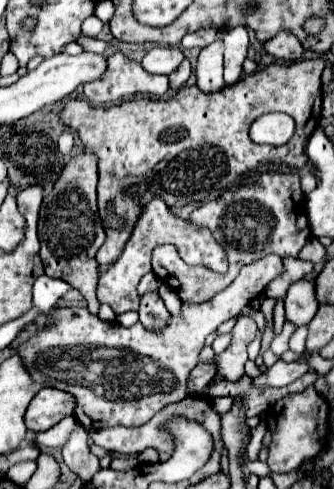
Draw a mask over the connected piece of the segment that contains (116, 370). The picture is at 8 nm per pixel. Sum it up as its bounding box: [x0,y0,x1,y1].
[18,255,280,431]

